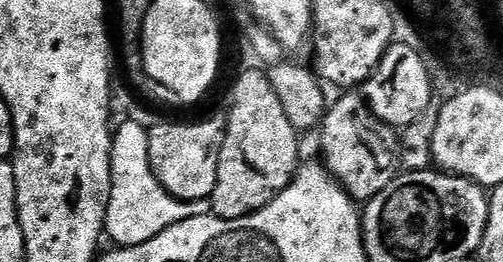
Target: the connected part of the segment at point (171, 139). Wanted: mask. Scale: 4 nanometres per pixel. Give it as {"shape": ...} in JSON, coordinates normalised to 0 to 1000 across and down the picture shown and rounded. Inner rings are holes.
{"shape":[[[447,443],[417,447],[388,477],[298,477],[294,492],[298,634],[320,706],[362,767],[408,767],[433,695],[437,576],[449,527]]]}

